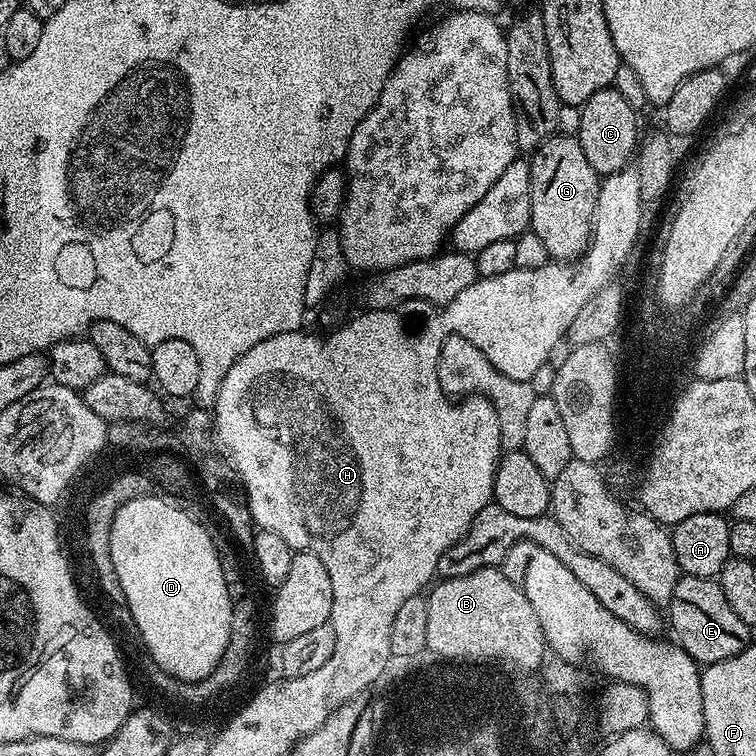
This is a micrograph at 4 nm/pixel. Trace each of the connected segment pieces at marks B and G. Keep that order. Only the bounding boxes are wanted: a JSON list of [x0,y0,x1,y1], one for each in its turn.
[[428,567,546,673],[530,134,601,262]]

